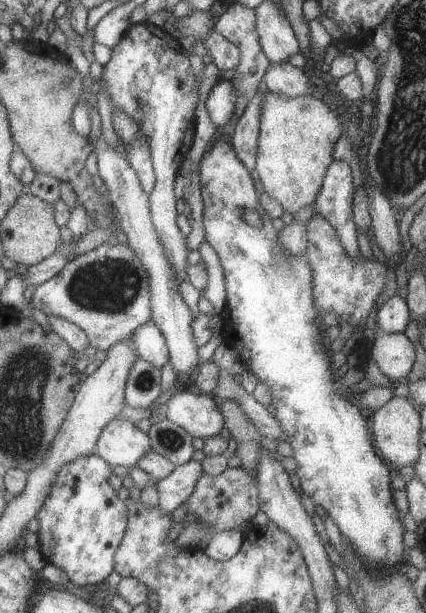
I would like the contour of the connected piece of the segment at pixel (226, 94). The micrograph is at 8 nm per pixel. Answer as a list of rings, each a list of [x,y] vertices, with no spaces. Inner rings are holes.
[[[218,79],[210,88],[205,101],[205,108],[210,121],[217,127],[226,125],[234,115],[234,101],[237,91],[228,79]]]

